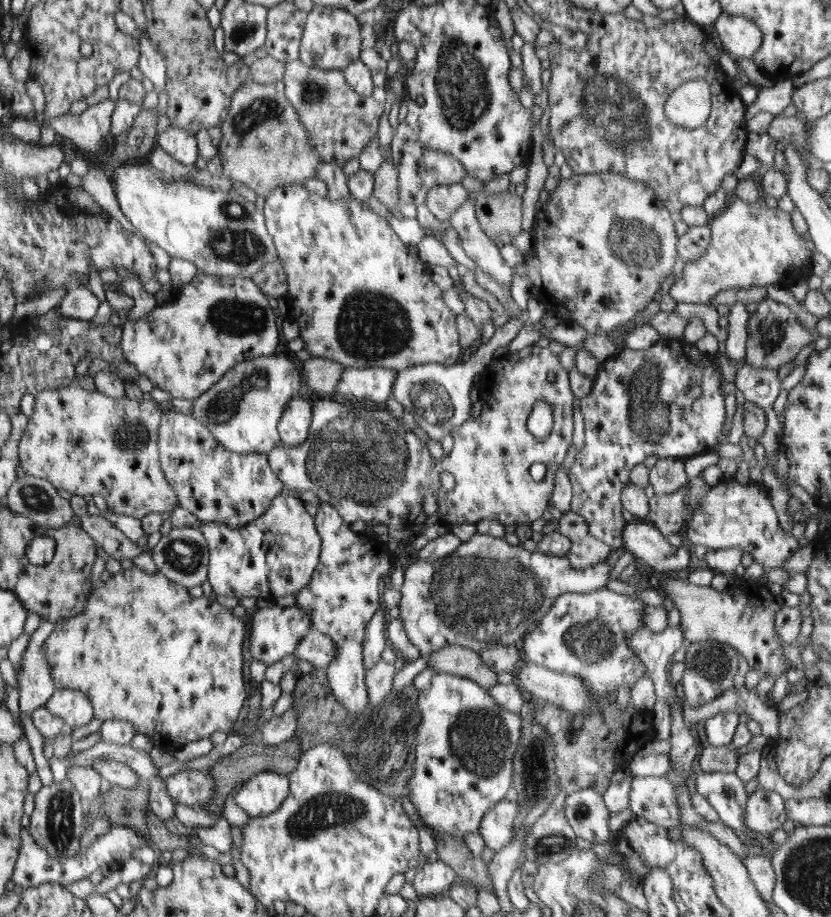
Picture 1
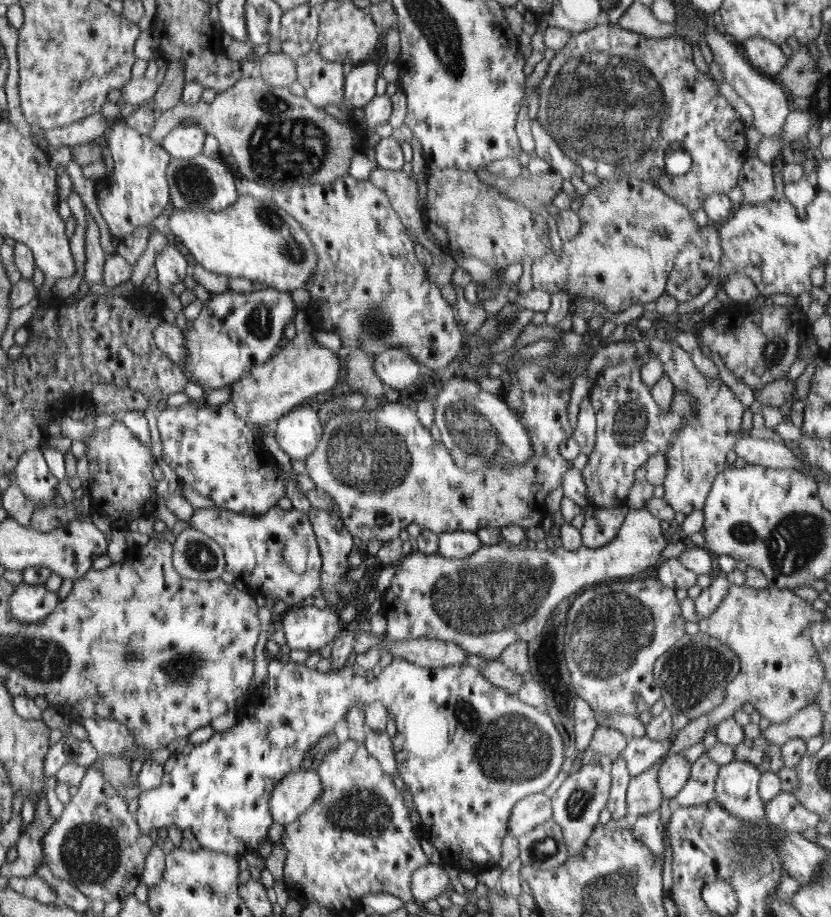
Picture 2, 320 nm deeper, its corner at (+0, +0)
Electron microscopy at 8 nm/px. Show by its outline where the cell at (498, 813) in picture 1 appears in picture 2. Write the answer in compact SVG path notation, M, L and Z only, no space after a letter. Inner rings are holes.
M543 793L522 798L512 809L508 821L508 834L522 836L552 816L551 798Z

